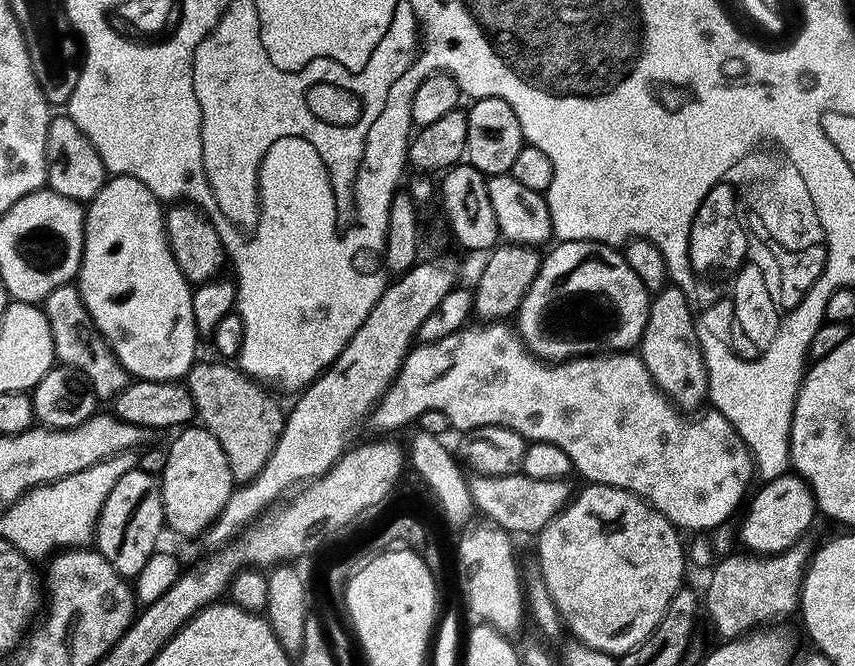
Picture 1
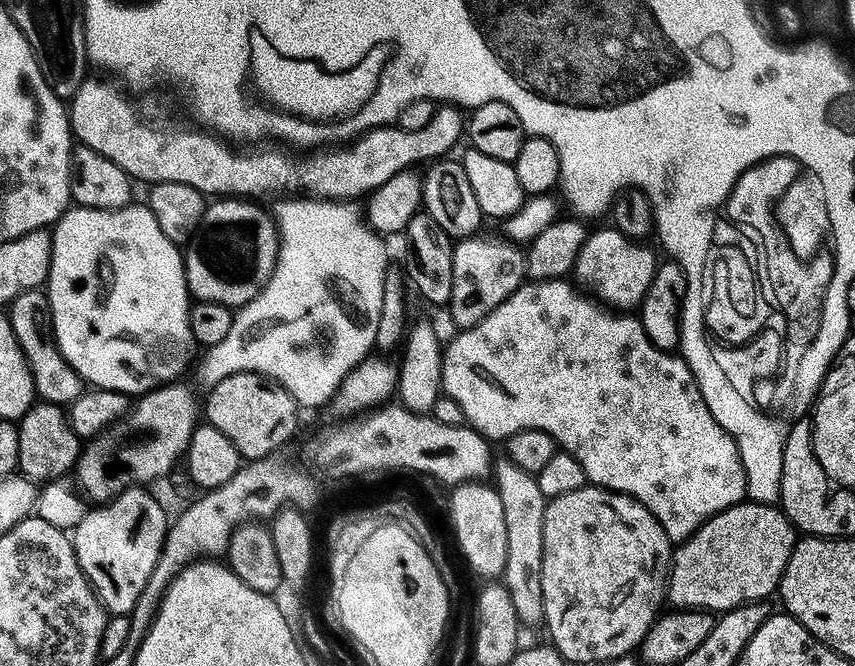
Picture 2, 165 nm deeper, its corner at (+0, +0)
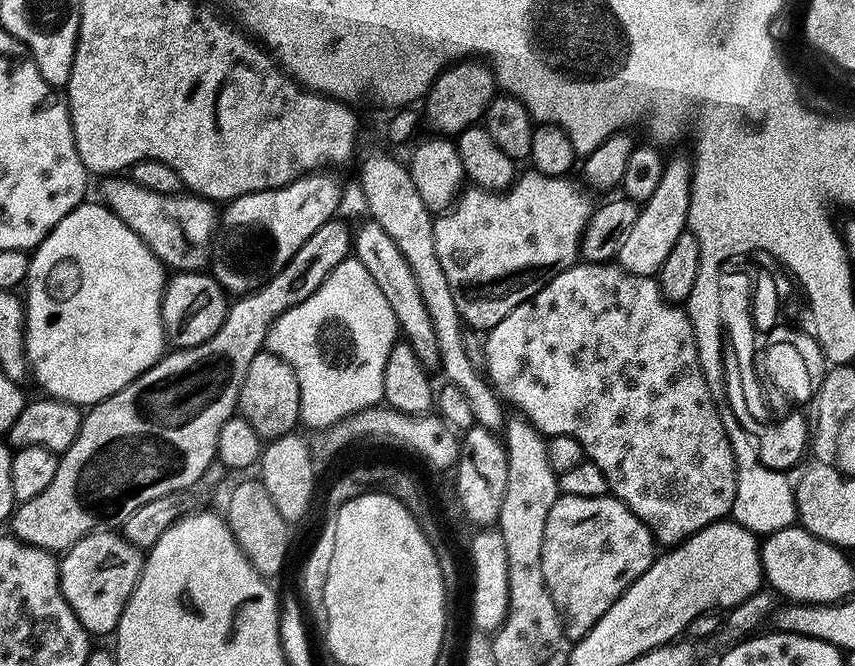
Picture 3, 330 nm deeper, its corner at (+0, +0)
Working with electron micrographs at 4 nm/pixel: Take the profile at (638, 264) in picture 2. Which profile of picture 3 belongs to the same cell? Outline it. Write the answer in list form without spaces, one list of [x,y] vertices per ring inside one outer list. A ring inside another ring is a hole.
[[[672,164],[672,172],[662,177],[664,184],[658,184],[660,192],[655,192],[656,200],[643,201],[637,221],[624,233],[620,242],[619,267],[635,276],[655,277],[688,223],[688,194],[692,172],[684,172],[684,164]]]

